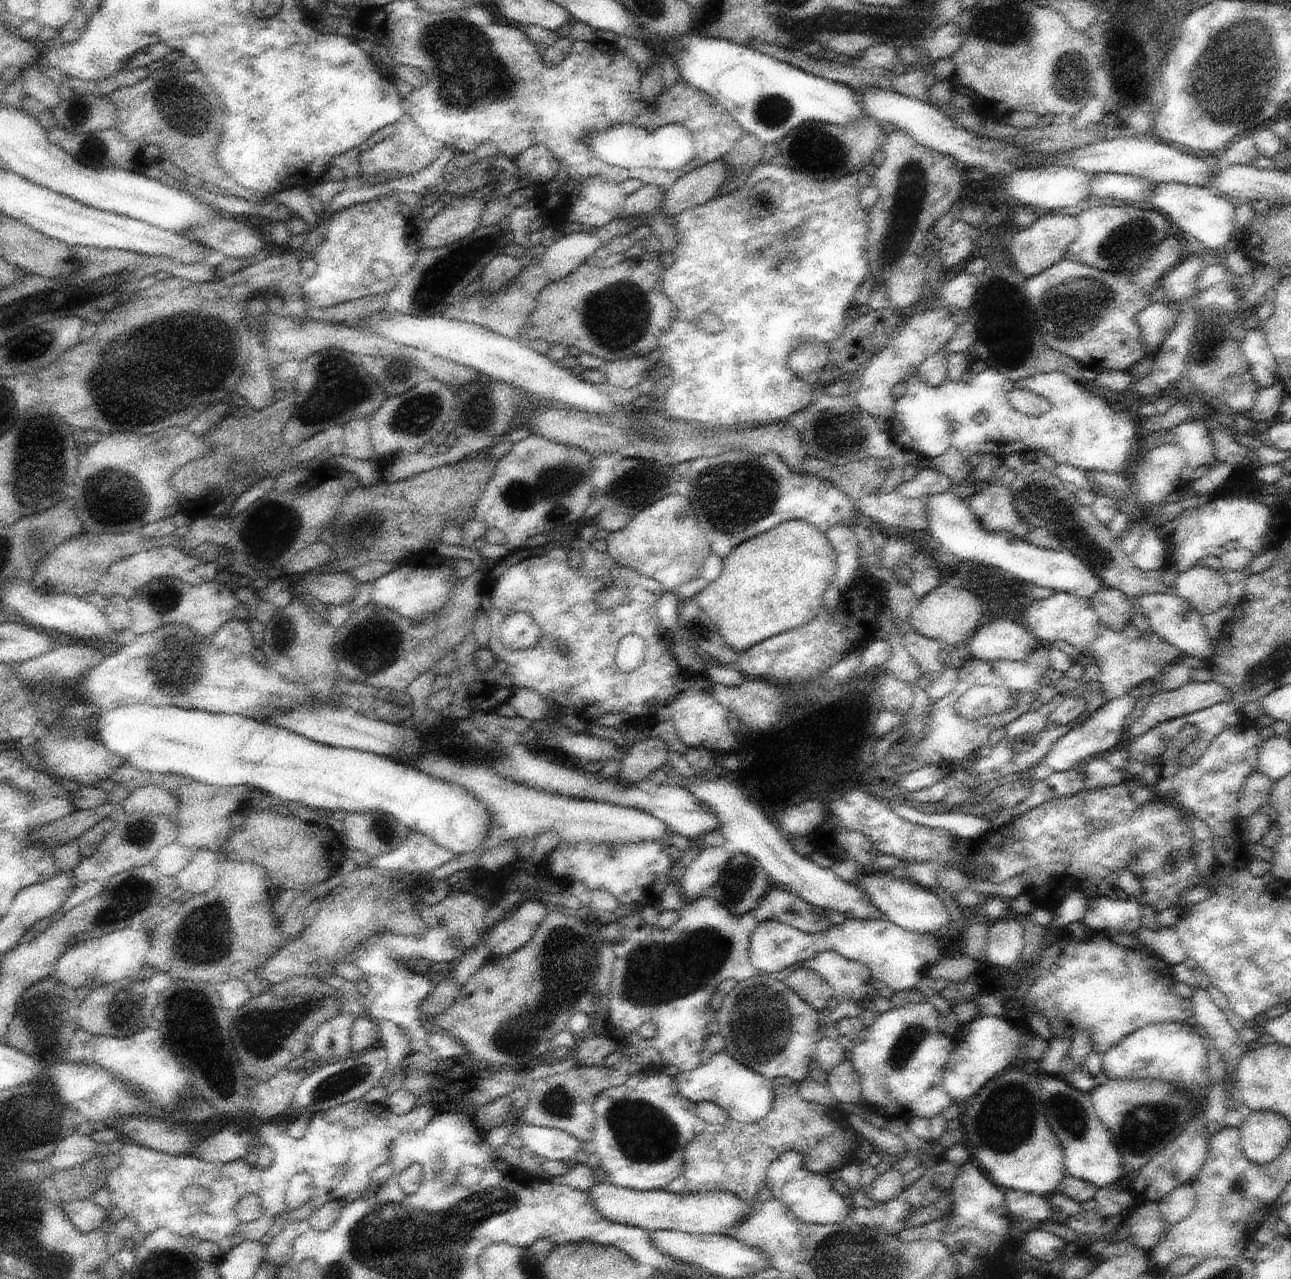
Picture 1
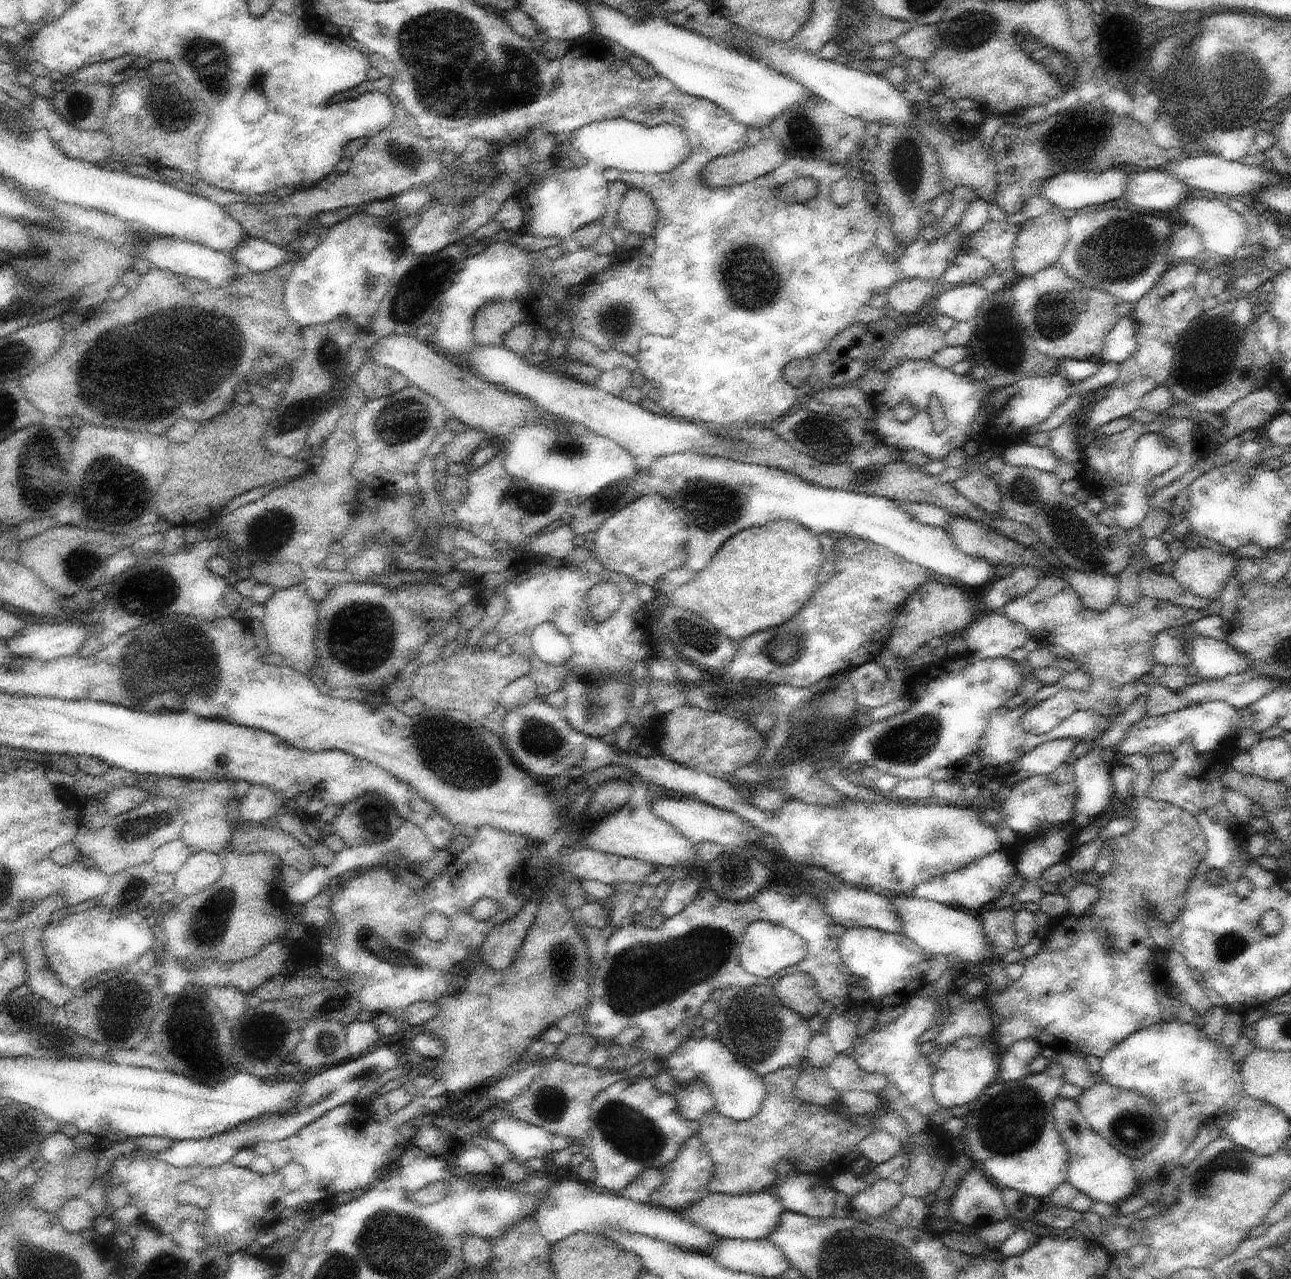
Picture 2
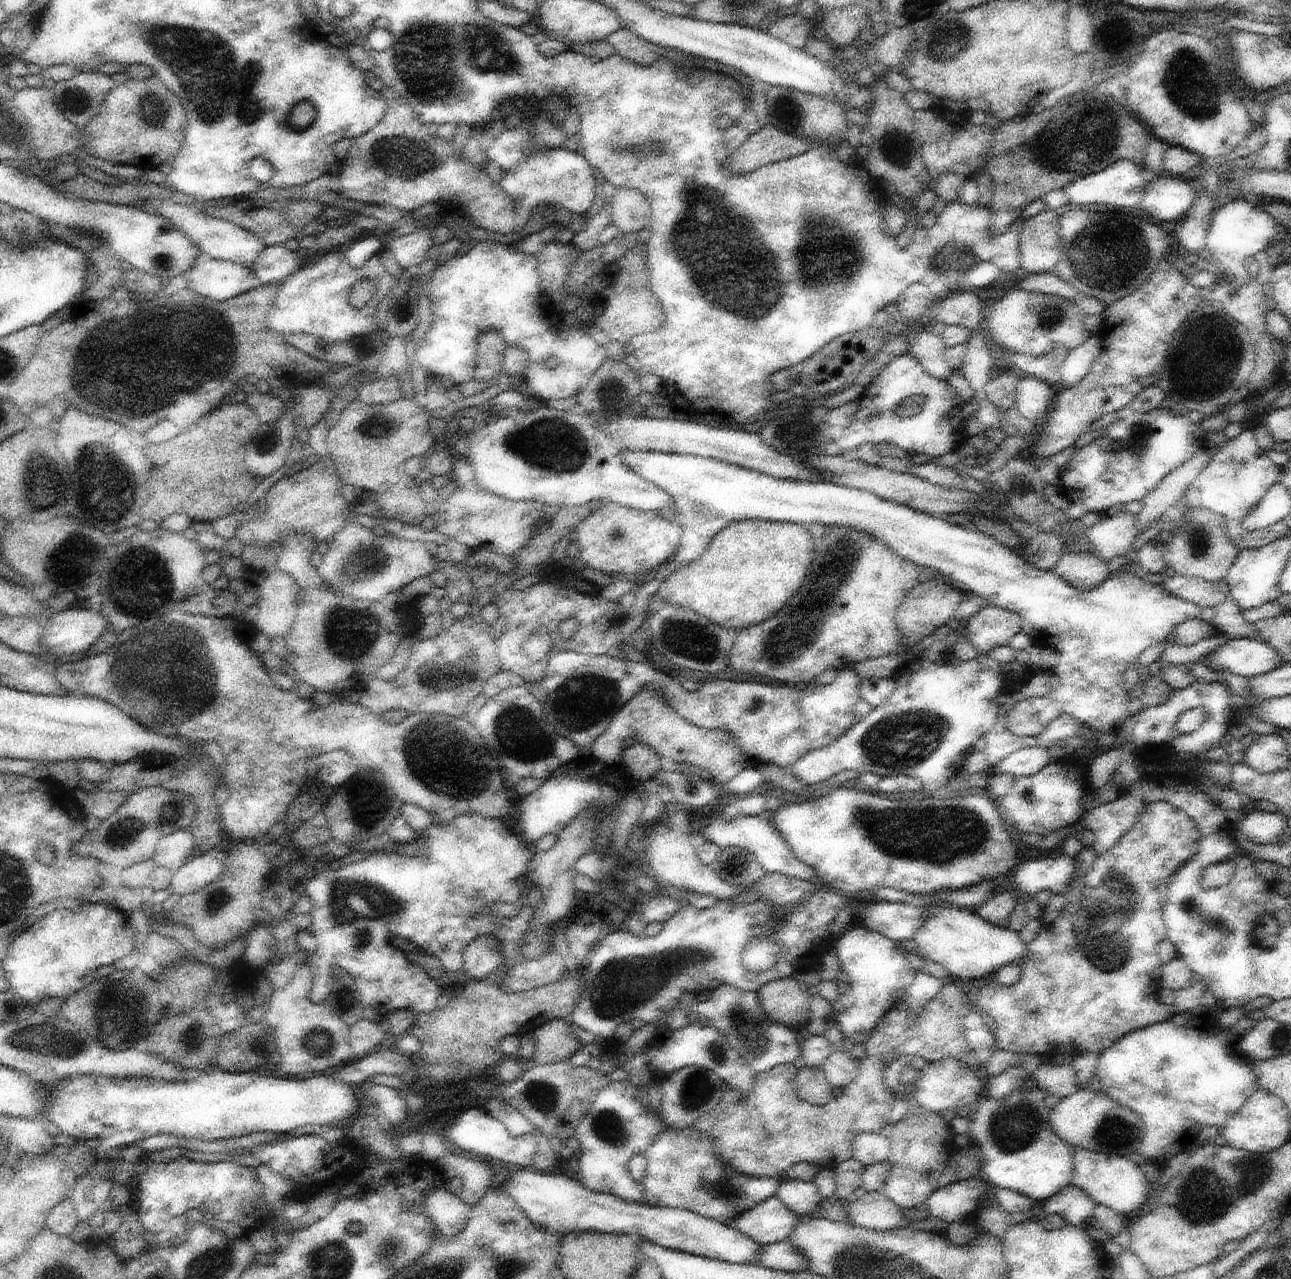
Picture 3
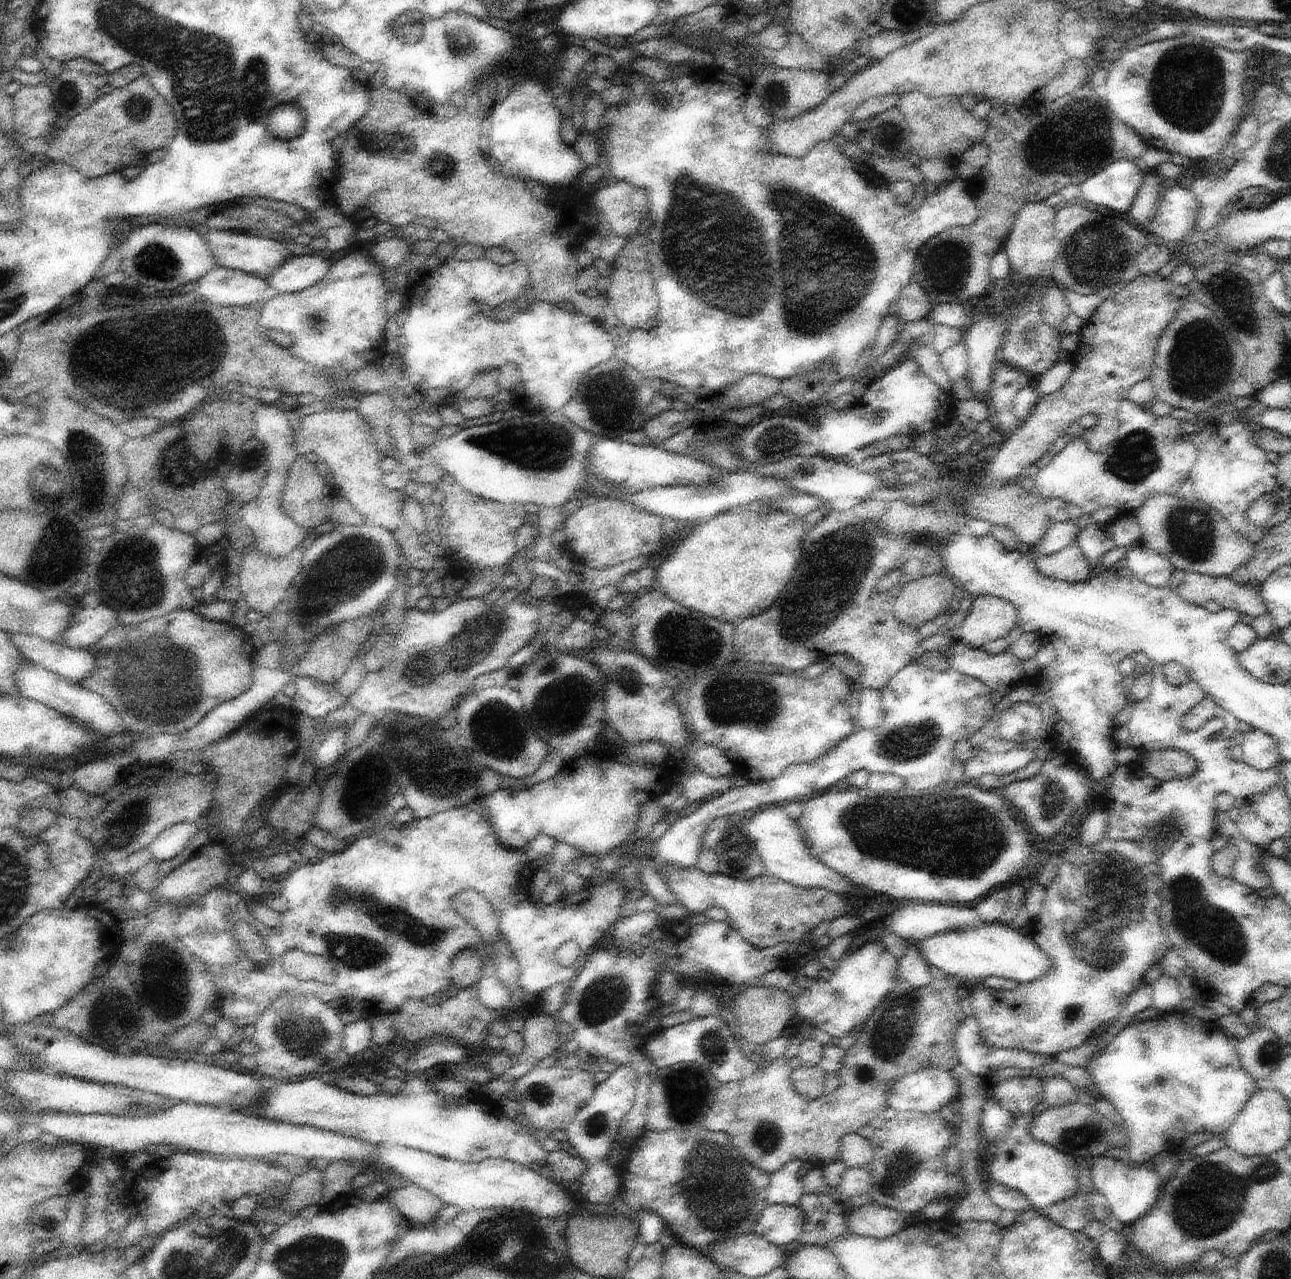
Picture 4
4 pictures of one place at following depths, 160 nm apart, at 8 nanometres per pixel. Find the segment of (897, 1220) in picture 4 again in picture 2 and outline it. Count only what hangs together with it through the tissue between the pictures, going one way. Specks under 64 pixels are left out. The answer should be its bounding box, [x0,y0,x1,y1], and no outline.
[851,1179,904,1217]

